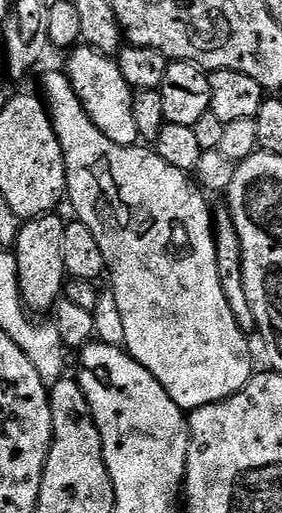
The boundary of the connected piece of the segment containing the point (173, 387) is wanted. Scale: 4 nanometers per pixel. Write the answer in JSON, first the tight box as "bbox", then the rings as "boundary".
{"bbox":[42,69,253,412],"boundary":[[[62,69],[51,70],[43,78],[42,101],[46,105],[47,113],[50,115],[51,126],[55,129],[57,140],[60,142],[61,152],[64,154],[64,170],[67,173],[66,197],[70,200],[71,206],[75,209],[74,217],[93,232],[97,239],[97,244],[101,244],[101,256],[105,256],[109,278],[111,274],[111,290],[115,293],[115,310],[119,313],[119,322],[123,325],[122,345],[128,354],[137,360],[151,373],[169,392],[169,396],[181,407],[184,412],[190,412],[208,406],[214,402],[225,400],[233,396],[251,379],[253,367],[251,367],[251,350],[247,347],[248,335],[239,327],[237,320],[233,316],[233,308],[229,308],[229,300],[225,300],[225,292],[221,288],[221,276],[217,272],[217,248],[215,247],[215,237],[213,235],[213,210],[207,207],[204,191],[186,173],[171,167],[157,154],[154,149],[146,150],[146,145],[136,144],[133,146],[122,146],[113,144],[89,120],[83,105],[77,100],[77,94],[73,92],[71,81],[67,79],[66,73]]]}

